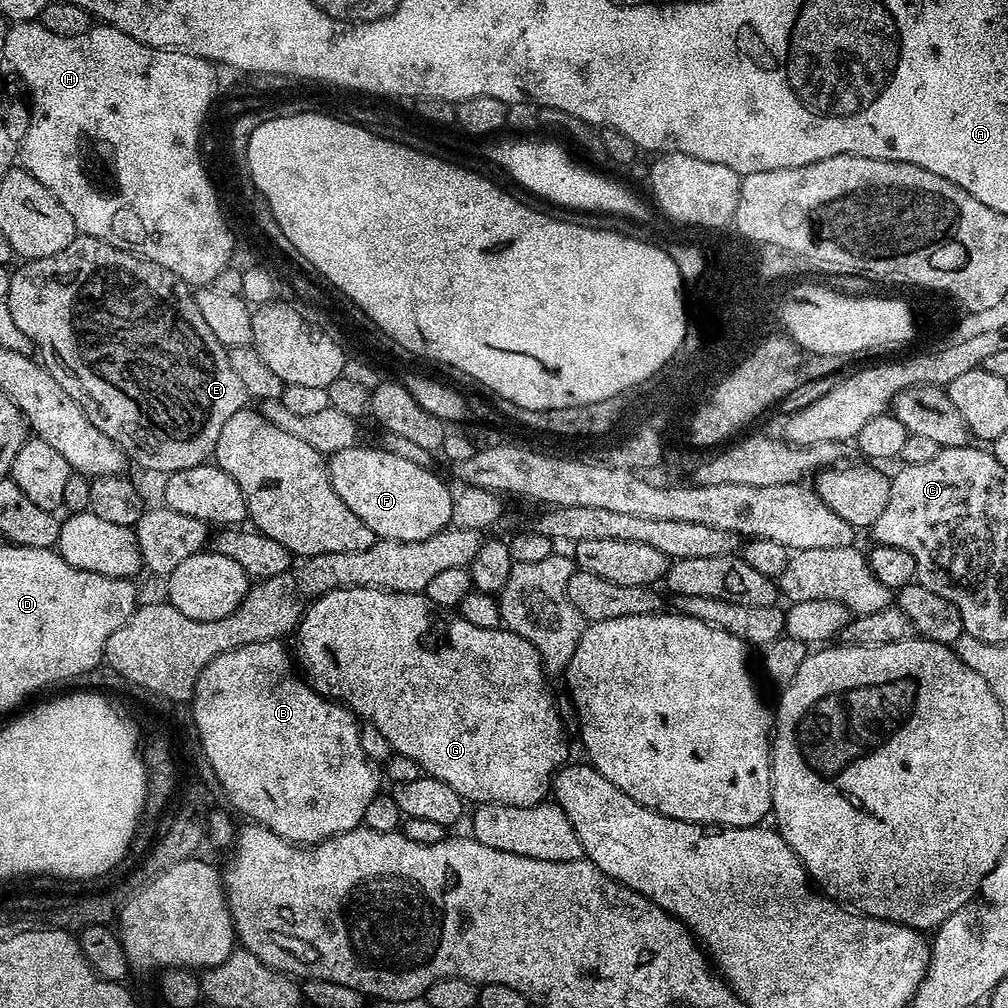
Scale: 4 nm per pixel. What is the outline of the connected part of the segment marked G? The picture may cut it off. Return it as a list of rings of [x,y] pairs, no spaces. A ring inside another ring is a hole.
[[[339,588],[333,592],[328,592],[325,596],[320,596],[312,603],[309,608],[304,611],[304,617],[300,620],[298,625],[298,637],[300,636],[300,656],[304,659],[303,671],[306,673],[307,679],[310,681],[313,688],[320,693],[321,696],[327,696],[341,704],[346,708],[351,708],[353,713],[361,721],[373,724],[377,730],[382,734],[382,738],[386,738],[386,742],[390,742],[393,753],[398,756],[405,756],[406,758],[414,758],[414,762],[418,762],[421,773],[425,776],[433,776],[442,782],[446,782],[446,786],[450,786],[450,790],[454,790],[465,802],[471,802],[473,805],[479,806],[482,804],[505,804],[506,806],[522,806],[529,808],[535,804],[545,803],[544,796],[553,791],[554,781],[558,769],[569,759],[568,756],[568,740],[569,737],[564,731],[562,722],[556,713],[556,705],[554,703],[554,696],[548,693],[548,684],[544,681],[546,678],[546,671],[543,662],[540,660],[539,652],[526,640],[514,632],[508,631],[504,626],[498,628],[491,628],[490,630],[482,630],[482,626],[473,626],[471,622],[466,622],[458,614],[448,614],[443,620],[441,609],[428,601],[428,597],[418,592],[386,592],[383,588]]]

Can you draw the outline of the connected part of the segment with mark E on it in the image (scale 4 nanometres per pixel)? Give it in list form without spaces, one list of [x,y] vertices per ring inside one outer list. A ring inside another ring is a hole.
[[[79,234],[72,239],[70,246],[66,246],[66,250],[58,250],[58,254],[50,254],[50,258],[29,260],[19,266],[21,268],[17,267],[10,278],[10,294],[6,301],[10,315],[13,316],[14,323],[22,329],[22,334],[30,338],[38,356],[40,352],[39,359],[54,378],[54,382],[58,382],[58,386],[62,386],[62,390],[66,390],[66,394],[70,394],[74,402],[84,407],[90,422],[94,422],[94,426],[98,426],[98,430],[102,430],[106,438],[114,441],[131,463],[133,460],[138,467],[145,468],[148,472],[167,474],[190,470],[190,466],[205,463],[215,453],[222,426],[226,426],[226,421],[234,418],[234,414],[238,414],[241,408],[245,407],[246,393],[238,374],[234,374],[234,369],[230,367],[228,348],[220,344],[218,338],[214,338],[214,333],[210,331],[210,326],[206,326],[190,285],[144,256],[116,248],[113,244],[107,244],[93,236]]]

